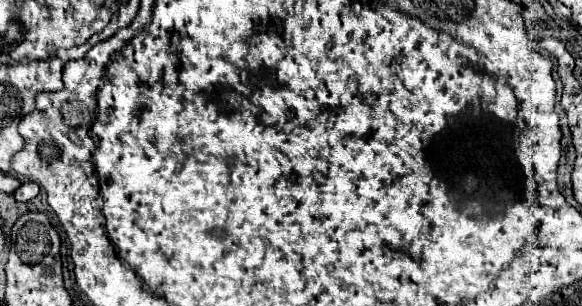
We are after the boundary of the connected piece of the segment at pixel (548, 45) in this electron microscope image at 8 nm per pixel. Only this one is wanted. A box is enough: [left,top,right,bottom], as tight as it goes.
[540,37,566,55]

